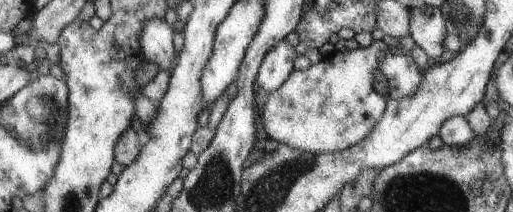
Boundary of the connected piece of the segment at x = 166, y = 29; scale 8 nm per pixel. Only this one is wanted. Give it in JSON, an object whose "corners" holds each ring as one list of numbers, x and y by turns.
{"corners":[[154,18,143,28,141,45,148,61,158,66,158,70,174,70,178,53,174,50,174,27,165,19]]}

